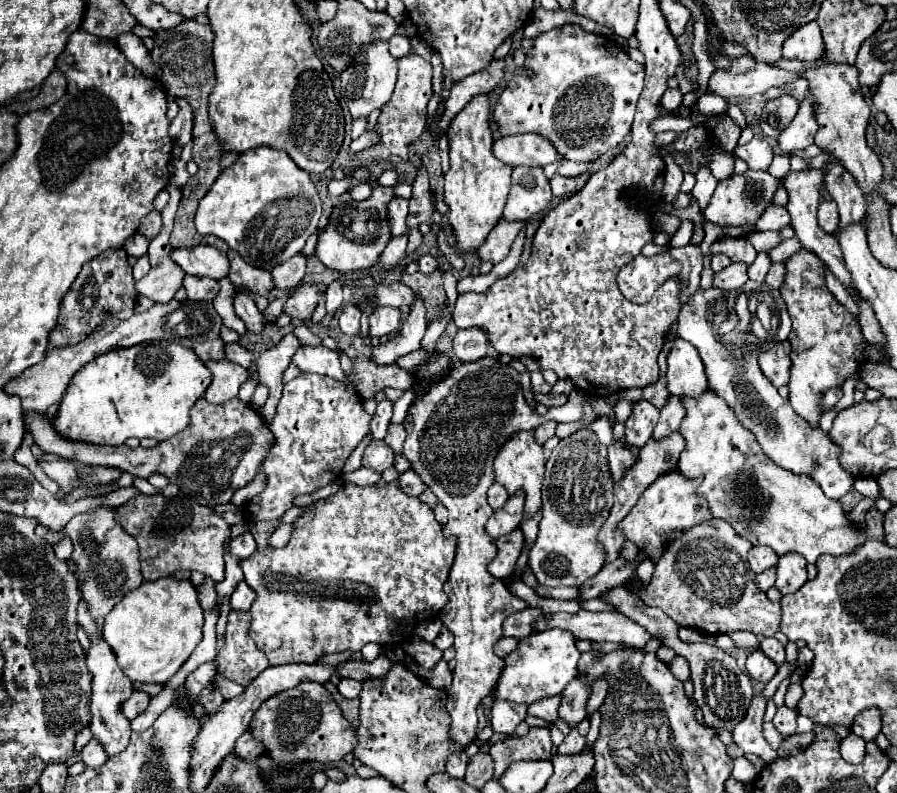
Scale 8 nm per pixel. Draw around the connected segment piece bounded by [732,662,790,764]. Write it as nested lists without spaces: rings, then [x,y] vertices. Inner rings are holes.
[[[788,662],[782,664],[774,676],[772,682],[766,684],[764,692],[760,696],[754,696],[744,720],[734,728],[734,740],[738,744],[738,748],[742,752],[752,752],[752,754],[758,754],[764,762],[772,762],[778,758],[776,750],[772,750],[768,746],[768,742],[764,740],[764,734],[762,734],[762,724],[764,724],[764,710],[766,710],[766,698],[772,698],[778,684],[790,674],[790,666]]]

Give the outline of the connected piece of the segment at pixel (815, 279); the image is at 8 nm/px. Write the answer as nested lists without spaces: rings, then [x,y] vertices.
[[[808,250],[796,252],[788,262],[788,280],[784,282],[782,298],[788,306],[792,318],[792,332],[788,342],[792,344],[790,360],[790,404],[794,412],[798,412],[804,420],[808,420],[810,428],[818,428],[818,422],[824,414],[822,396],[828,388],[841,387],[842,382],[854,374],[864,362],[866,340],[860,332],[858,322],[852,314],[836,302],[830,290],[824,284],[824,264],[820,258]]]

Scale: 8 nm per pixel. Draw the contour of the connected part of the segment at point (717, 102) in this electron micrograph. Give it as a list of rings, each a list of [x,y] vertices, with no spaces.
[[[702,94],[698,98],[698,104],[696,104],[692,114],[696,114],[696,112],[698,114],[726,114],[728,106],[730,104],[724,98],[720,98],[720,96],[706,96],[706,94]]]

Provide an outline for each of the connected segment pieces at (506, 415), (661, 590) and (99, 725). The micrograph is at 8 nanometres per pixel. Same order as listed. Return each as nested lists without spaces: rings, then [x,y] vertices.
[[[490,358],[494,364],[482,366],[484,360],[470,362],[470,364],[454,364],[454,368],[440,376],[428,390],[416,396],[414,404],[408,408],[408,416],[404,418],[406,428],[406,442],[402,448],[402,456],[410,460],[412,470],[424,480],[424,484],[436,494],[436,498],[446,506],[448,510],[448,522],[442,526],[444,536],[456,536],[456,556],[450,568],[450,576],[444,584],[444,592],[448,594],[448,602],[440,612],[440,620],[444,626],[454,634],[454,682],[448,692],[448,714],[452,718],[450,724],[450,742],[458,746],[468,746],[476,738],[476,706],[480,700],[488,694],[492,694],[492,688],[496,686],[496,676],[500,676],[504,660],[494,654],[494,644],[502,638],[502,622],[506,616],[524,610],[526,602],[518,596],[510,594],[506,584],[500,578],[492,578],[486,570],[486,564],[496,556],[496,544],[488,534],[484,532],[484,524],[494,514],[490,504],[486,502],[486,492],[494,484],[494,458],[500,452],[500,448],[520,430],[534,430],[542,422],[542,418],[536,416],[536,412],[528,406],[524,400],[524,392],[520,386],[520,372],[512,370],[510,366],[504,366],[498,358]]]
[[[712,518],[704,524],[698,524],[690,530],[686,530],[680,538],[676,538],[668,544],[664,554],[656,560],[654,574],[648,584],[638,580],[636,586],[632,586],[632,582],[626,580],[624,588],[630,594],[638,596],[644,604],[664,610],[678,626],[696,628],[696,630],[708,632],[712,636],[728,634],[728,632],[736,632],[736,630],[748,630],[752,634],[762,634],[762,636],[774,636],[778,630],[778,624],[780,624],[780,604],[768,600],[766,594],[756,588],[756,584],[754,584],[756,574],[748,568],[748,560],[746,560],[750,548],[752,548],[752,544],[748,544],[748,540],[740,538],[728,522]]]
[[[80,600],[78,604],[78,624],[86,630],[92,646],[86,654],[86,666],[92,672],[94,680],[92,680],[92,696],[90,696],[90,712],[92,712],[92,722],[90,722],[90,730],[94,734],[94,738],[104,746],[108,756],[114,756],[116,752],[122,752],[130,740],[130,720],[122,714],[122,704],[132,696],[132,682],[128,680],[128,676],[120,670],[120,666],[116,664],[116,658],[112,656],[112,650],[108,648],[106,640],[102,640],[98,636],[96,630],[96,622],[90,618],[86,604]]]

